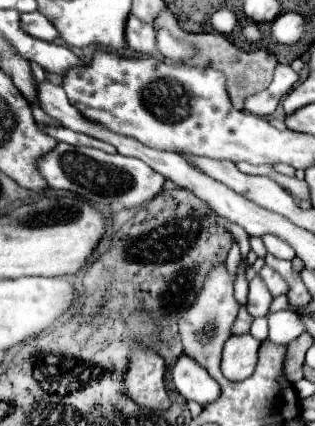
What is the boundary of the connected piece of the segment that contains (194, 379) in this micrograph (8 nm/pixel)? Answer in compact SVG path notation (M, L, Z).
M182 354L178 358L172 370L172 378L176 390L186 400L194 400L200 406L208 406L220 398L220 386L216 384L216 380L202 366L198 366L196 360L192 360L190 356Z

